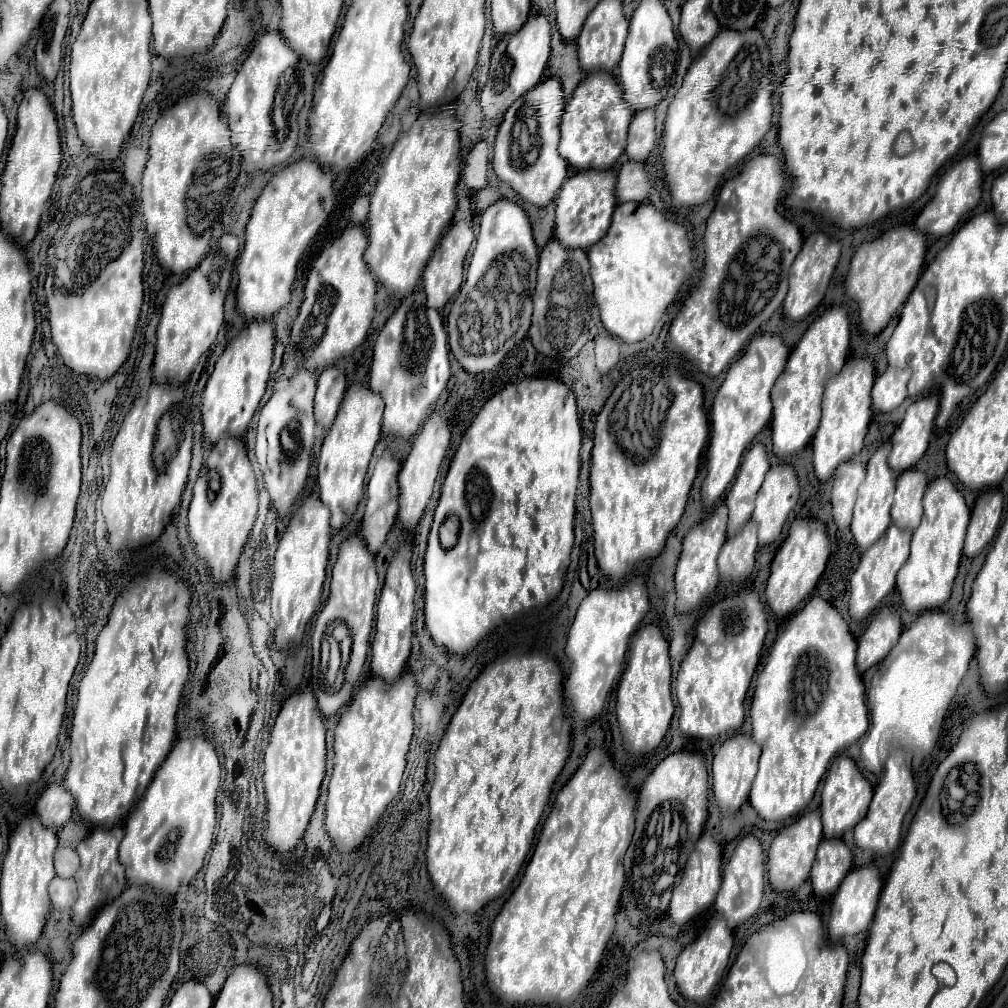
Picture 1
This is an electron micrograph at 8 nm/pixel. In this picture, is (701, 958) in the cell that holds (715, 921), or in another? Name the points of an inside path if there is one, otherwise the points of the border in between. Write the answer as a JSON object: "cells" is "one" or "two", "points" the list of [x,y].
{"cells":"one","points":[[704,960]]}

